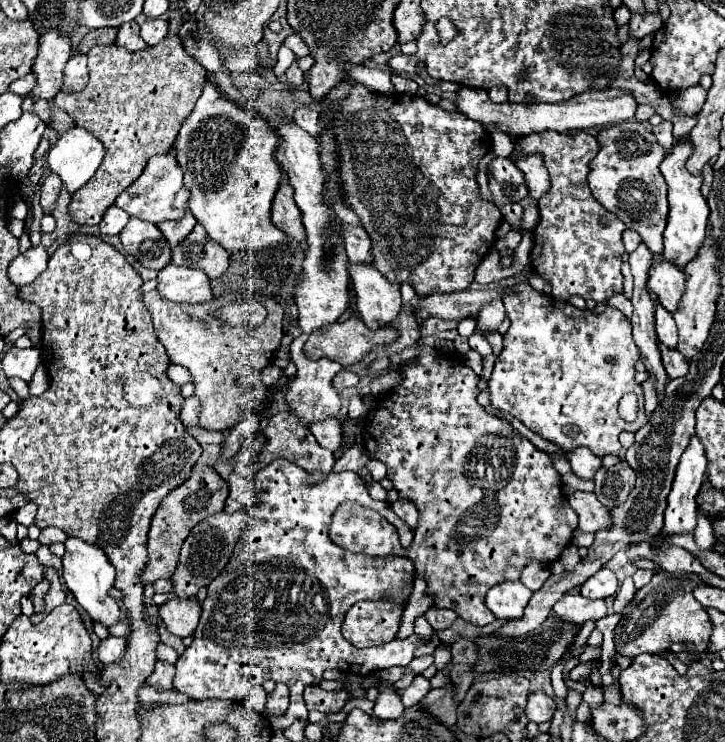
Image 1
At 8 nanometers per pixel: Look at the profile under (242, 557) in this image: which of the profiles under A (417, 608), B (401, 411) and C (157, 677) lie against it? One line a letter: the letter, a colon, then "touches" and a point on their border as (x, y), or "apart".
A: touches (411, 590)
B: touches (411, 561)
C: touches (173, 675)

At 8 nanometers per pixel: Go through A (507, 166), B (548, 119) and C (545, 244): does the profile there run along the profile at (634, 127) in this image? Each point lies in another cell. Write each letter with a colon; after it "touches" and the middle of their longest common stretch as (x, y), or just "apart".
A: apart
B: touches (617, 123)
C: touches (591, 192)

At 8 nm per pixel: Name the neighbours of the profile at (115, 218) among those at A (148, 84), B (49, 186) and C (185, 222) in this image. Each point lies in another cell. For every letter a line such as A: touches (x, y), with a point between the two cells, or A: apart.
A: touches (104, 213)
B: apart
C: apart

